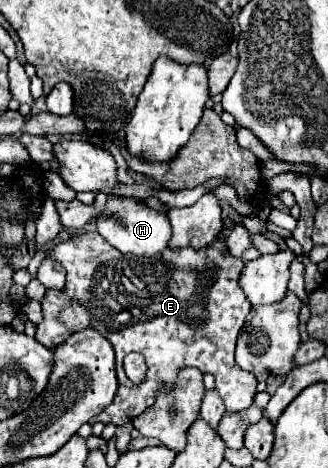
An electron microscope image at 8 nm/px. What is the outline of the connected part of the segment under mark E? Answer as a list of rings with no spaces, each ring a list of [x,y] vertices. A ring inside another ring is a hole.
[[[96,231],[74,235],[72,241],[60,241],[46,251],[66,271],[64,291],[48,289],[42,303],[44,319],[36,329],[36,339],[48,349],[56,349],[68,339],[68,329],[60,321],[64,305],[78,301],[90,313],[90,327],[104,335],[116,351],[118,393],[114,401],[92,423],[124,425],[156,403],[158,389],[176,381],[184,367],[196,367],[216,379],[216,393],[224,399],[228,413],[244,411],[252,405],[256,377],[242,371],[234,361],[234,347],[250,301],[238,287],[244,261],[228,255],[224,241],[214,241],[204,249],[164,249],[156,257],[134,257],[114,249]],[[130,351],[140,351],[146,359],[146,379],[136,385],[122,369],[122,359]]]

